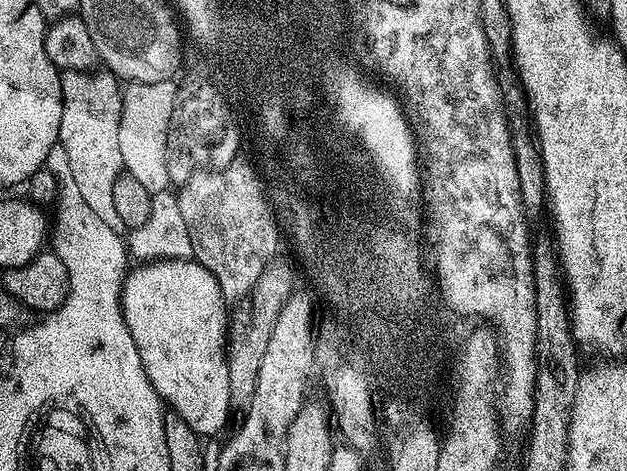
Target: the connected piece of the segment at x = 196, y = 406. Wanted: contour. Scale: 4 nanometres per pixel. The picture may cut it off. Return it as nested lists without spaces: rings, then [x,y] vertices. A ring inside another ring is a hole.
[[[193,259],[160,260],[141,264],[139,267],[131,268],[127,272],[126,280],[122,285],[122,314],[128,323],[128,331],[132,331],[132,343],[136,343],[136,351],[140,351],[140,363],[144,363],[144,371],[152,383],[152,387],[158,392],[158,396],[162,398],[172,412],[180,415],[180,419],[184,419],[184,423],[188,423],[188,427],[192,427],[192,431],[196,431],[203,438],[220,432],[225,427],[226,420],[230,417],[232,394],[230,391],[230,380],[228,379],[228,363],[226,362],[228,316],[226,317],[222,305],[224,306],[224,298],[215,283],[214,277],[207,272],[202,264]]]

